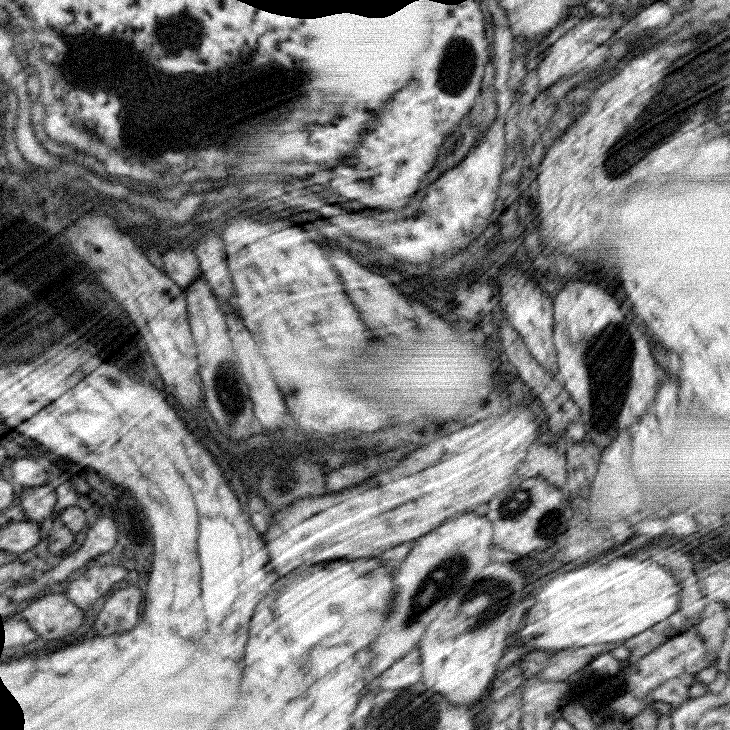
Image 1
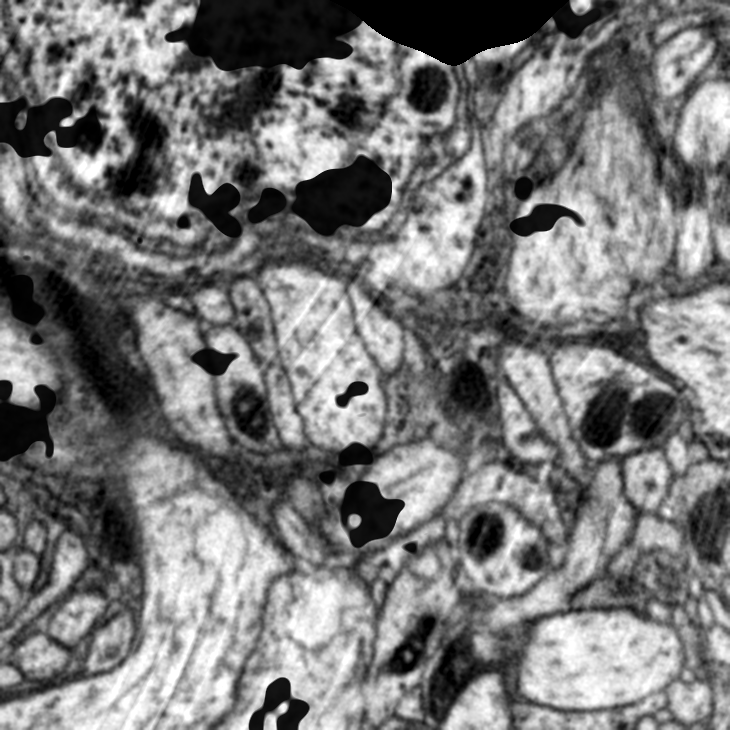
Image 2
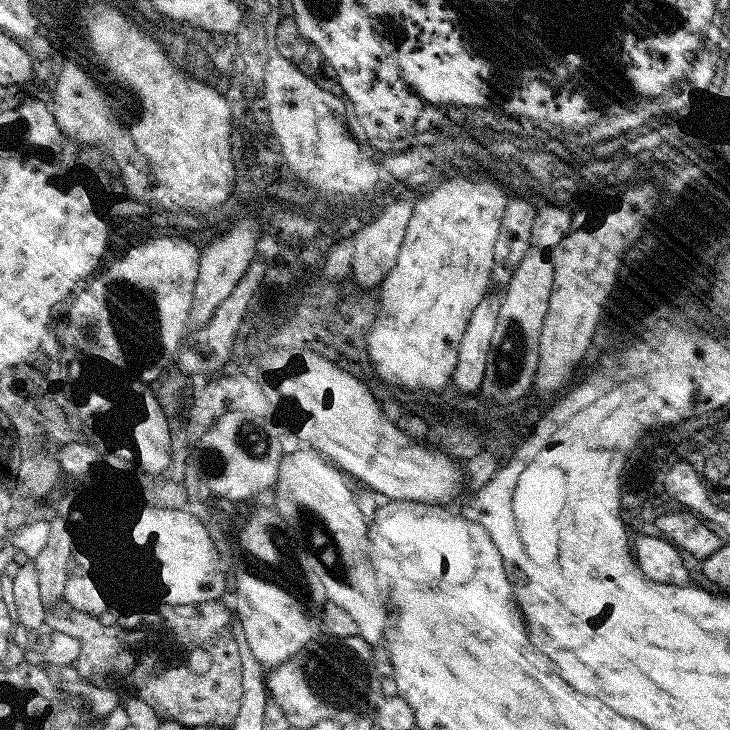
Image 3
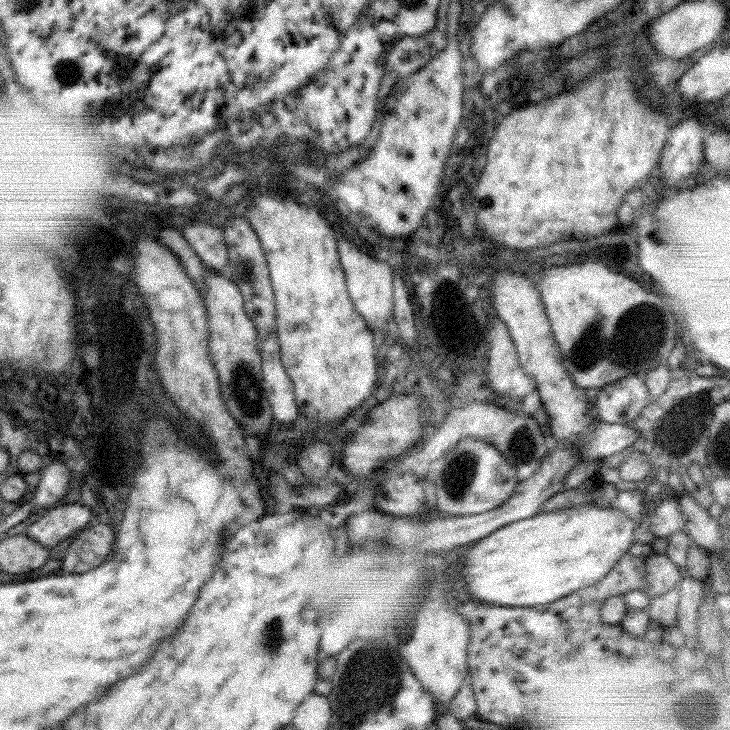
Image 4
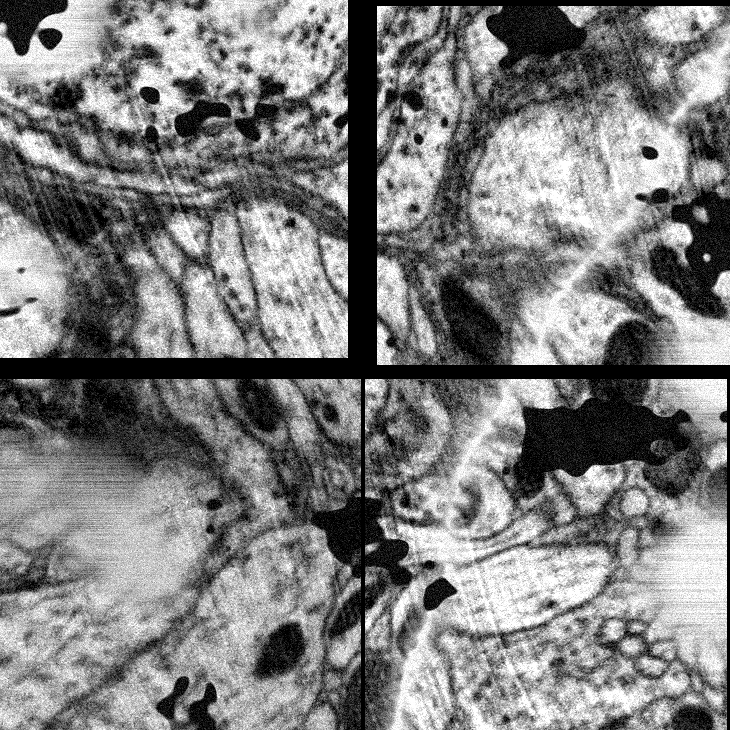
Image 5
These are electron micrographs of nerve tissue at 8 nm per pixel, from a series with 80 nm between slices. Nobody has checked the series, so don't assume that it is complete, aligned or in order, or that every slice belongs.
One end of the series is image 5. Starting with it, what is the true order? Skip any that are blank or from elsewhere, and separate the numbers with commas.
5, 4, 2, 3, 1

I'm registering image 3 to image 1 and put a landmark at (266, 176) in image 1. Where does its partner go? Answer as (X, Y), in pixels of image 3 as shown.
(476, 119)

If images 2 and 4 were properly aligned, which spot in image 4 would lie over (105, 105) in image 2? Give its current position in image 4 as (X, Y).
(85, 46)

